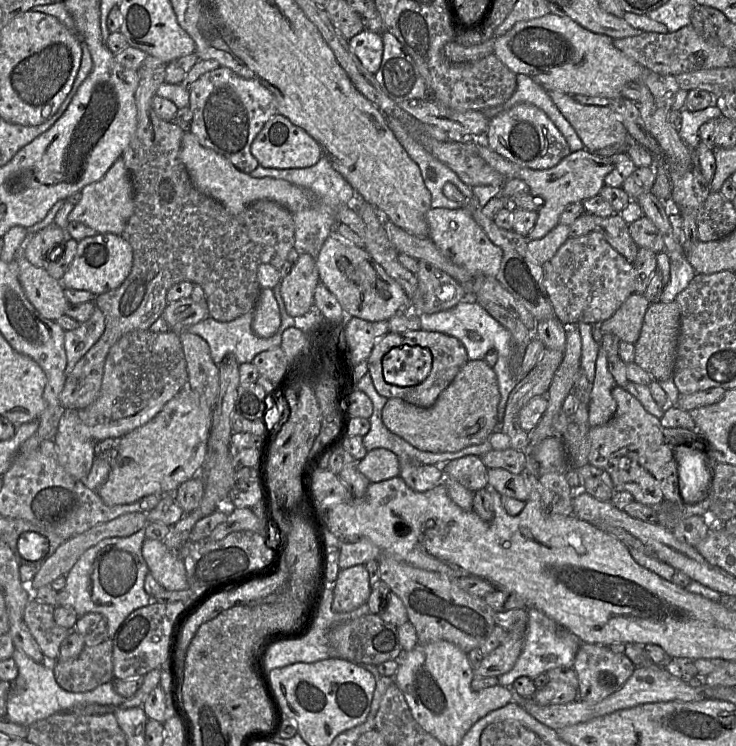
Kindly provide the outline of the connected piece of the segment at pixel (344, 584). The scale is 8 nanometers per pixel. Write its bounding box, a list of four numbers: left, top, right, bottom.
[332,564,372,613]

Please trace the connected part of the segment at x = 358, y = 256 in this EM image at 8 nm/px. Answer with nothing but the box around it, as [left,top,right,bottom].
[316,233,413,321]

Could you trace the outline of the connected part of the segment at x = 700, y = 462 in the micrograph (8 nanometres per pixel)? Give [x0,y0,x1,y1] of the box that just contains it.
[673,443,712,504]

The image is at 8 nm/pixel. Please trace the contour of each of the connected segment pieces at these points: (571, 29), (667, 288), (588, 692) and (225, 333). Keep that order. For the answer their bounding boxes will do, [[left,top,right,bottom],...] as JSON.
[[494,13,649,101],[659,253,697,302],[573,643,635,703],[187,282,295,366]]

